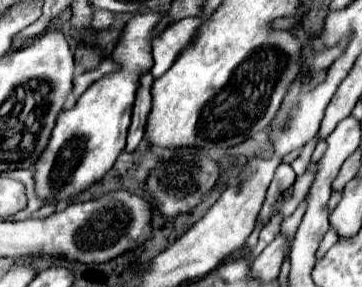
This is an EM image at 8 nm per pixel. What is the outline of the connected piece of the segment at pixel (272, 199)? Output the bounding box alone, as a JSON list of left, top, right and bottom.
[257,164,295,224]

